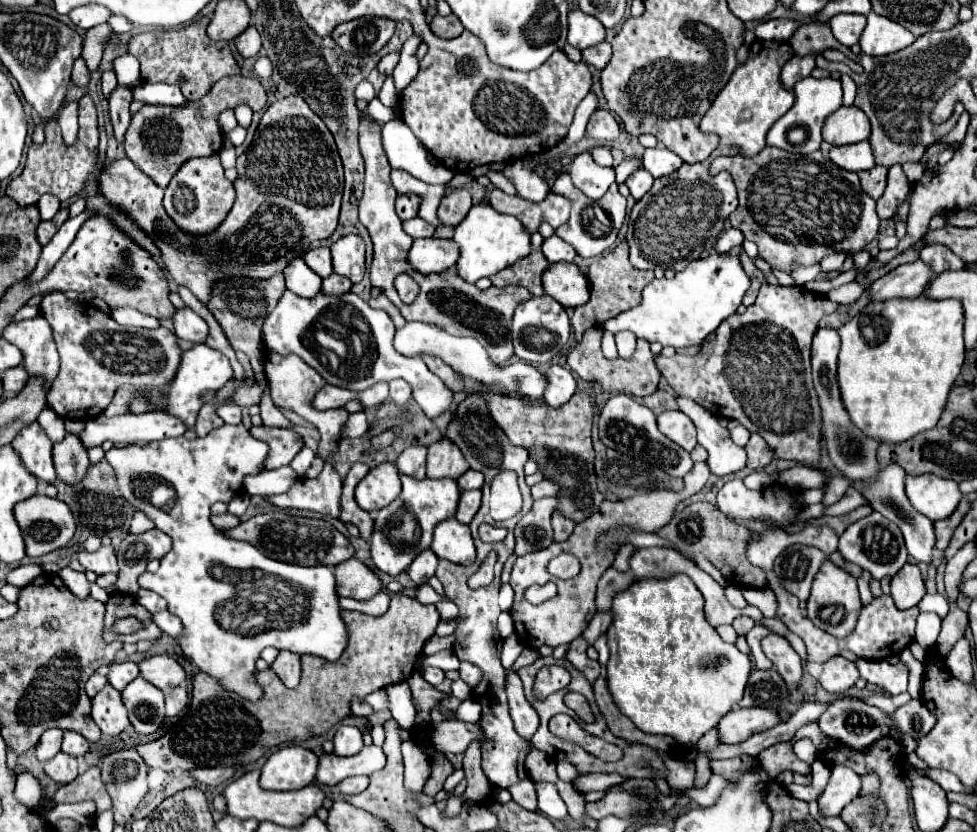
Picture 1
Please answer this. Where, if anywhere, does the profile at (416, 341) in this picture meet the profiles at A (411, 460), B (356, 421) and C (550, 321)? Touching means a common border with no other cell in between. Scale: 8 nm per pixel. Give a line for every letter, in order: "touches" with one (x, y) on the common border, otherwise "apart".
A: apart
B: apart
C: touches (524, 360)

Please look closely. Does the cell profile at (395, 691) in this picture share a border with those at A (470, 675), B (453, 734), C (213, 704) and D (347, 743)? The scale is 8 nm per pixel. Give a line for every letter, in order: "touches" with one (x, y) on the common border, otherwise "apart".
A: apart
B: apart
C: touches (395, 683)
D: apart

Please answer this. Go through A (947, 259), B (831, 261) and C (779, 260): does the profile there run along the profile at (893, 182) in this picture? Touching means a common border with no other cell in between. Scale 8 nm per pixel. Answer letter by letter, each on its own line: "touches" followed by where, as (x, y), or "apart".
A: apart
B: apart
C: touches (876, 211)

